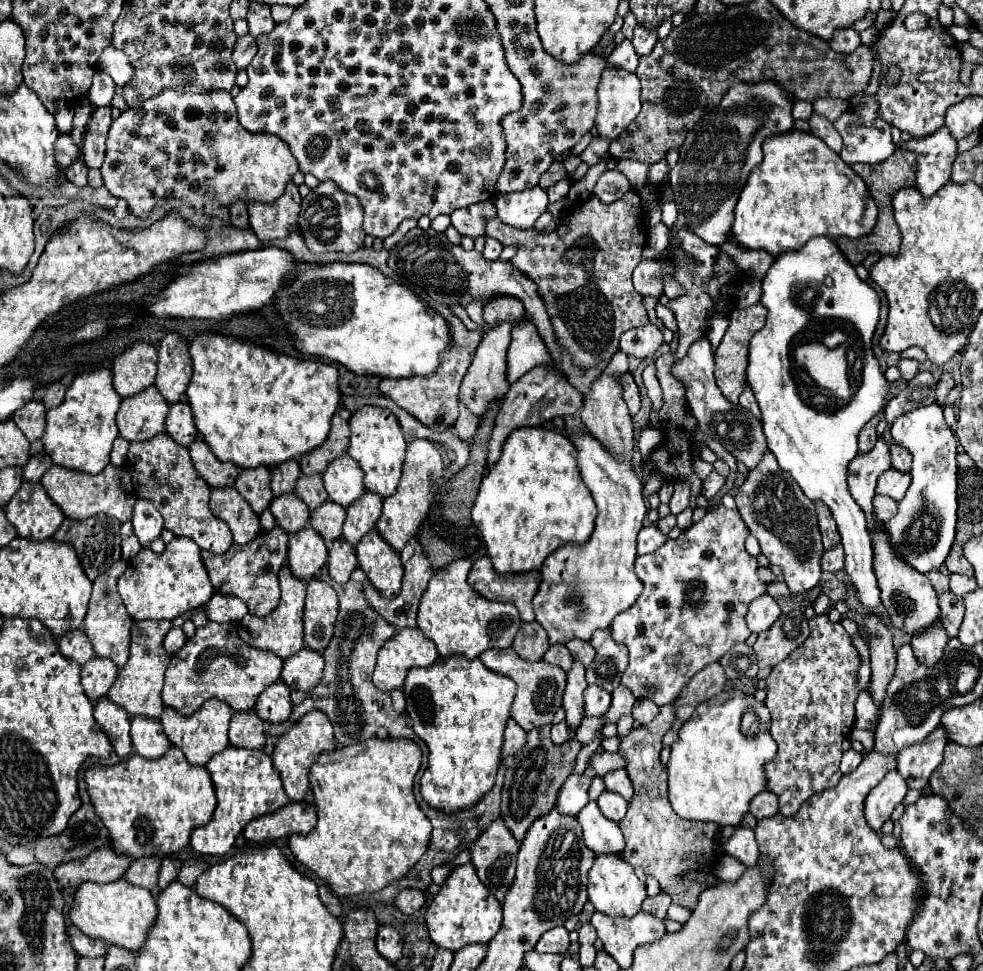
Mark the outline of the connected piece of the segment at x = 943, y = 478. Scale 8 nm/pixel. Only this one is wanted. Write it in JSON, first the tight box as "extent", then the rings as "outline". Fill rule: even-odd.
{"extent":[883,404,957,574],"outline":[[[937,404],[921,406],[913,412],[907,412],[895,420],[891,426],[891,436],[895,444],[907,448],[913,456],[911,466],[911,486],[905,494],[905,500],[897,502],[897,512],[887,522],[883,522],[883,530],[889,534],[889,542],[897,548],[897,556],[903,562],[913,566],[917,572],[927,574],[931,570],[939,570],[945,562],[953,538],[955,538],[955,524],[957,524],[957,438],[953,436],[951,428],[943,420],[943,410]],[[923,508],[935,518],[937,522],[937,542],[927,550],[911,550],[907,544],[907,528],[921,516]]]}

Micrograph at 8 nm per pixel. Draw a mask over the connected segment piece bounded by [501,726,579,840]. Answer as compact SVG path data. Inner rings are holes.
M549 726L535 728L527 734L525 748L513 758L513 762L507 768L503 800L501 800L503 822L517 840L525 836L533 820L537 820L541 814L545 814L551 808L551 804L555 804L553 800L557 798L557 792L563 786L565 778L573 772L577 756L579 756L577 740L567 740L565 744L557 746L549 740Z

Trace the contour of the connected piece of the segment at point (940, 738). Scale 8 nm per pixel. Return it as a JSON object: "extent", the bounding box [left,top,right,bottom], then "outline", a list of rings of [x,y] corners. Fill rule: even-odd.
{"extent":[897,728,947,790],"outline":[[[937,728],[921,744],[903,748],[897,754],[897,772],[905,778],[909,788],[923,790],[929,784],[929,776],[943,760],[943,748],[947,742],[943,728]]]}

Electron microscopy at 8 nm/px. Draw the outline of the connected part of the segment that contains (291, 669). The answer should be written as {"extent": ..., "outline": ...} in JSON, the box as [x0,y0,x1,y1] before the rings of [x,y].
{"extent":[281,648,323,692],"outline":[[[301,648],[283,664],[281,680],[289,688],[297,688],[303,692],[313,690],[323,676],[323,656],[315,650]]]}

